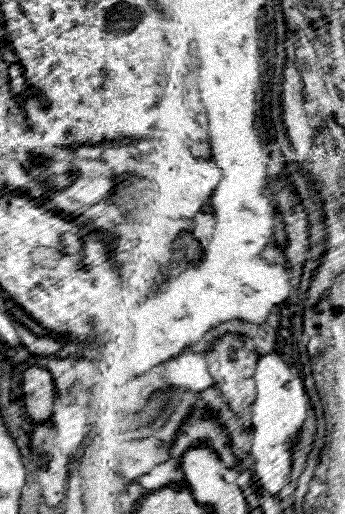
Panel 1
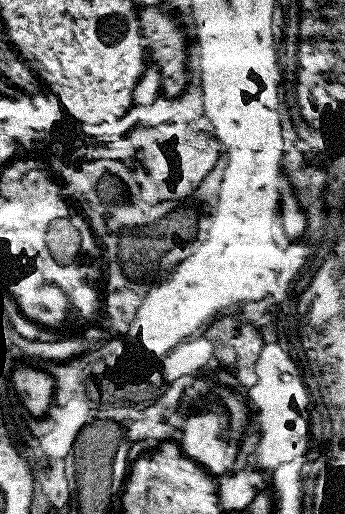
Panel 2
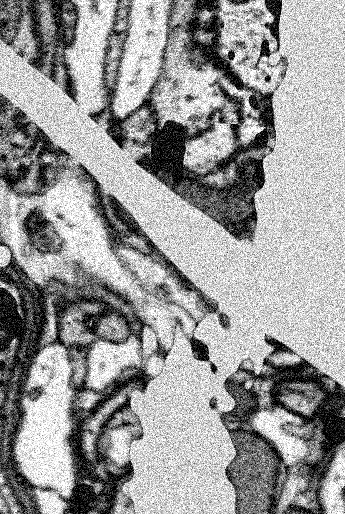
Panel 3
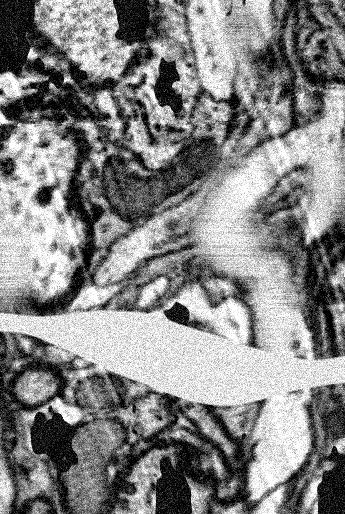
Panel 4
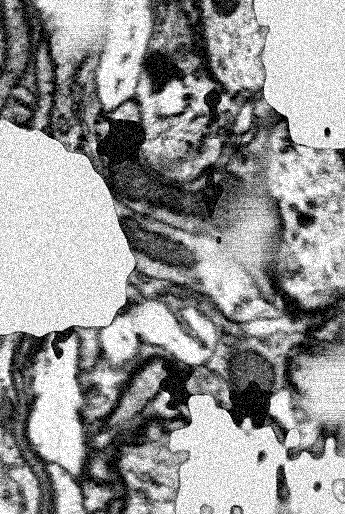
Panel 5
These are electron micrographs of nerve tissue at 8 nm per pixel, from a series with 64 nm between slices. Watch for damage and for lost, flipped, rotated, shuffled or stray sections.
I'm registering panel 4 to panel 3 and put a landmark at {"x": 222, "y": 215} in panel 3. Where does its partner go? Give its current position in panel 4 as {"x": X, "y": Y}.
{"x": 142, "y": 211}

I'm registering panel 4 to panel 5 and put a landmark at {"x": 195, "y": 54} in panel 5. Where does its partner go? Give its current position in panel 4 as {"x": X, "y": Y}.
{"x": 151, "y": 32}

